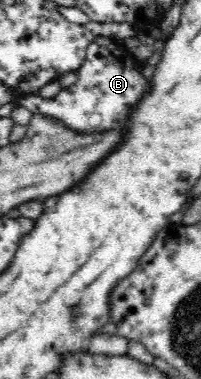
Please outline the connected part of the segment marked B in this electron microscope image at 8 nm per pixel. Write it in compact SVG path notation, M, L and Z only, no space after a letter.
M107 37L96 38L86 50L85 60L75 71L77 82L74 85L64 87L53 98L43 98L37 95L20 95L18 102L33 115L45 115L59 123L63 123L67 129L77 131L78 134L103 134L108 130L122 130L125 127L125 118L137 104L141 92L149 88L149 79L145 79L139 73L138 63L126 51L119 47L119 43Z

